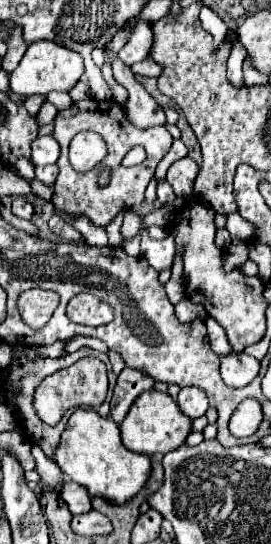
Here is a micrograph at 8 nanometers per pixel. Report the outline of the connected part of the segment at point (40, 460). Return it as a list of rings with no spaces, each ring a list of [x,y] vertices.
[[[33,445],[31,449],[31,455],[35,459],[35,471],[39,473],[39,489],[43,491],[43,487],[51,487],[51,489],[57,489],[57,485],[63,485],[65,483],[65,473],[45,457],[45,453],[41,451],[39,445]]]

